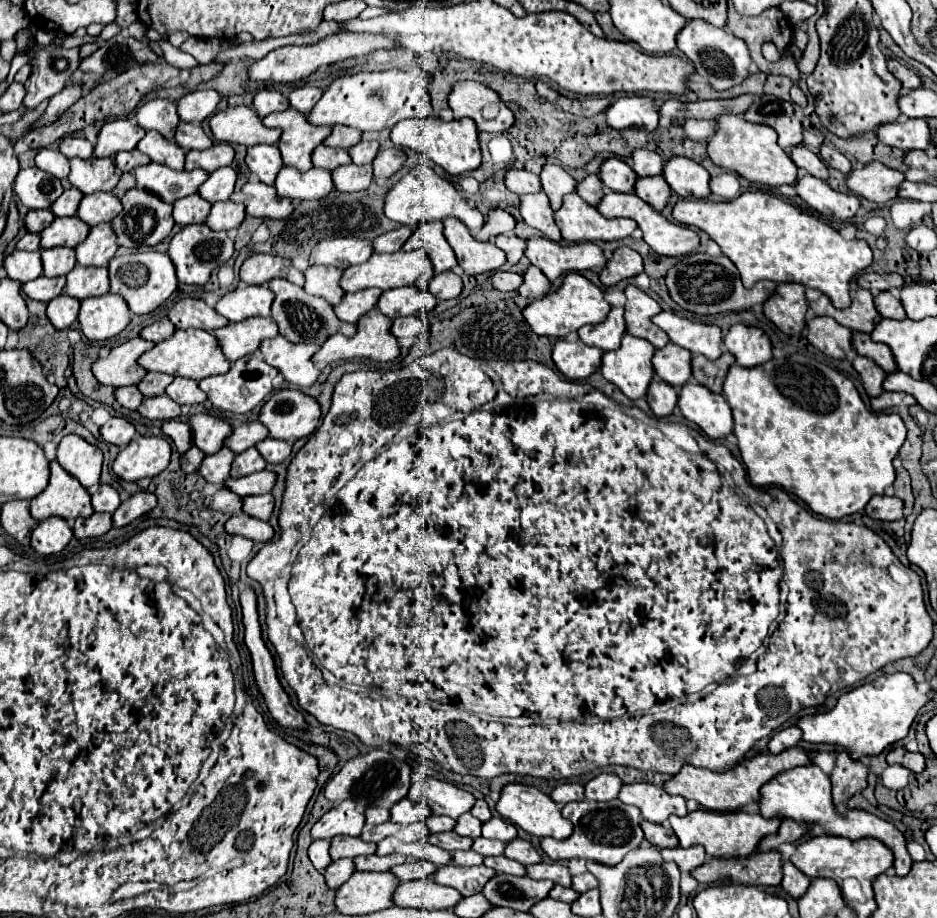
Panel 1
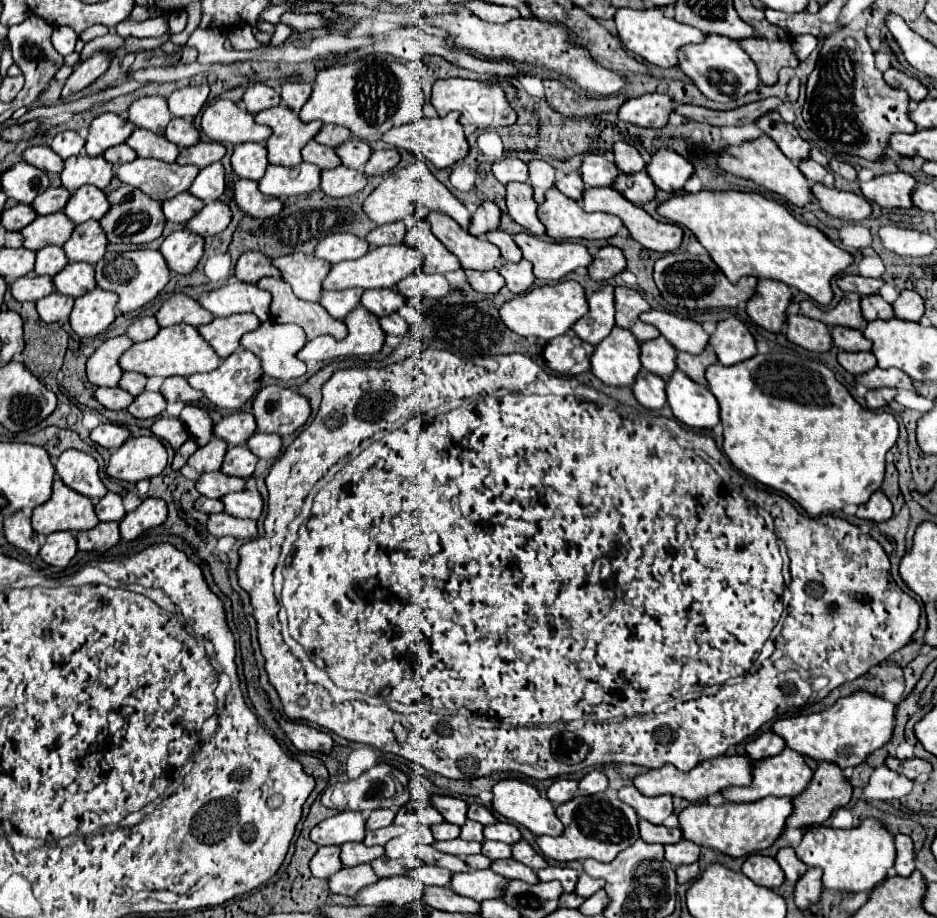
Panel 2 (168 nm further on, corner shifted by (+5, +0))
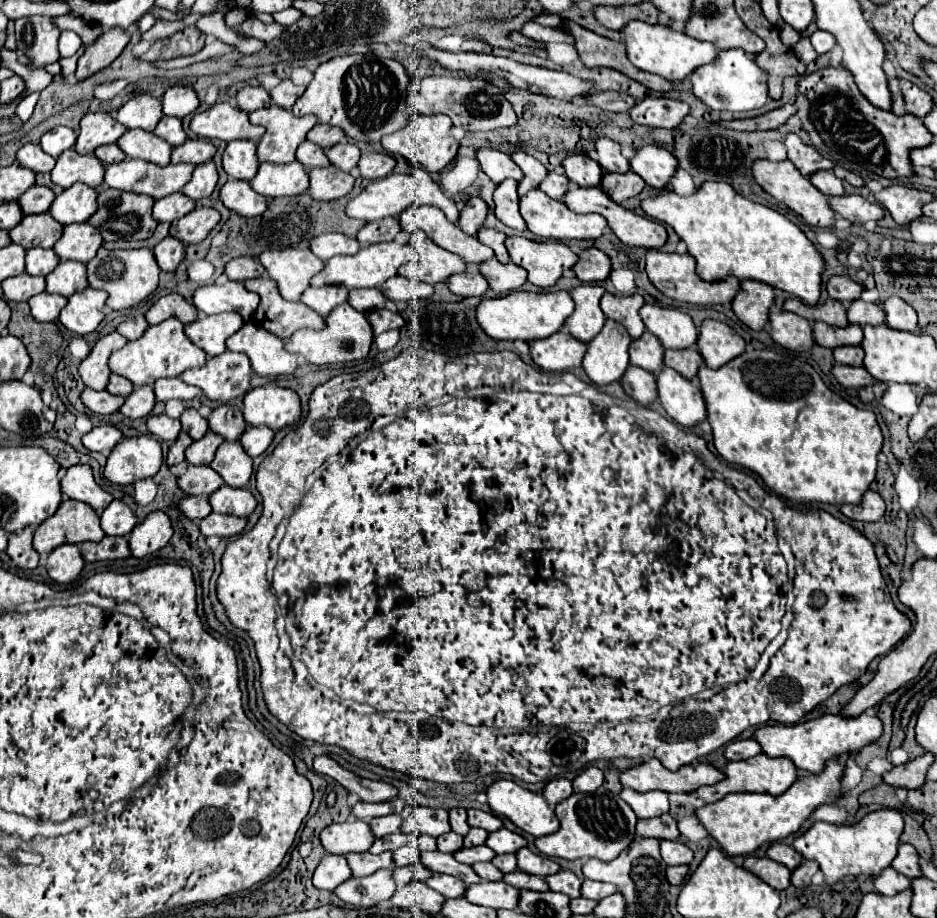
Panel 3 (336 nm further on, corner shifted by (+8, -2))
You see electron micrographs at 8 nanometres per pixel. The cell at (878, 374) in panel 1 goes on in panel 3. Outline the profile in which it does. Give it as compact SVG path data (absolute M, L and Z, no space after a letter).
M844 345L844 347L834 349L836 363L858 367L858 365L862 365L862 359L864 359L864 349L860 345Z

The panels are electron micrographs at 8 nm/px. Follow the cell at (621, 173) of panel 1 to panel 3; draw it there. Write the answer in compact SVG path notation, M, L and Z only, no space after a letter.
M568 155L562 161L562 167L566 177L578 187L598 187L604 175L602 167L598 167L598 163L588 155Z

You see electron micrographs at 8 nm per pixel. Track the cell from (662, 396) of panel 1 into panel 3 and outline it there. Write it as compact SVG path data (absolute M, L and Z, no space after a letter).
M628 365L628 369L620 377L620 383L622 383L626 395L630 395L640 405L648 405L658 397L656 377L636 365Z

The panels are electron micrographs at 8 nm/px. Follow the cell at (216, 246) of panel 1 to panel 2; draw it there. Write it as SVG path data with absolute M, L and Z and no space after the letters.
M187 229L173 231L171 235L165 237L159 251L163 253L163 257L173 273L189 275L197 267L199 259L203 257L205 241Z

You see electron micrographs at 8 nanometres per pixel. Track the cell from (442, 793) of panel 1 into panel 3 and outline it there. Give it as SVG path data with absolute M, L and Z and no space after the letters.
M452 809L448 811L450 813L450 825L452 825L452 831L458 833L458 835L466 835L470 825L466 821L466 809Z

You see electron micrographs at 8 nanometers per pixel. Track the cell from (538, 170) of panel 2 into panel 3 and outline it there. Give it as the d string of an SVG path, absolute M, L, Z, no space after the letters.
M514 151L510 157L524 173L524 177L518 181L518 195L526 195L530 189L536 189L540 185L540 181L548 175L546 167L524 151Z

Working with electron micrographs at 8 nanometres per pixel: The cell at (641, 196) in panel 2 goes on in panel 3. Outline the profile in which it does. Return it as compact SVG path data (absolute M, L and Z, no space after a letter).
M604 173L600 187L606 195L610 195L612 201L624 203L626 199L638 195L644 189L644 181L634 173Z

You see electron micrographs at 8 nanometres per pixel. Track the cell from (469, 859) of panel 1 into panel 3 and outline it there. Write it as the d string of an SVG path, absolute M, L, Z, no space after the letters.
M476 863L476 865L472 865L472 869L486 881L502 881L502 877L504 877L492 863Z

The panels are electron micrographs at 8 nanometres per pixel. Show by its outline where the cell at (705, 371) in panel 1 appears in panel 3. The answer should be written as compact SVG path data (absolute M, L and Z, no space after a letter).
M688 347L688 349L666 349L664 351L664 363L672 369L676 369L680 375L684 375L686 379L694 379L698 367L704 363L702 355Z

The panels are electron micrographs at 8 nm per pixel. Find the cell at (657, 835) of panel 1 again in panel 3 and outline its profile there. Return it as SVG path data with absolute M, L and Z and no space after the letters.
M670 815L638 821L636 833L640 837L654 837L654 839L678 839L680 837L676 821Z

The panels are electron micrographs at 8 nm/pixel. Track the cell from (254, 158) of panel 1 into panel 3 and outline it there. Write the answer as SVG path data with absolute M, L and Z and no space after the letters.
M230 141L222 153L222 165L228 177L250 181L258 171L256 143L254 141Z

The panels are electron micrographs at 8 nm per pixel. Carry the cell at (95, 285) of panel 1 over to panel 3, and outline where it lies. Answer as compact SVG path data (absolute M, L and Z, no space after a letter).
M60 261L58 267L46 275L46 291L70 297L88 287L86 265L78 261Z

